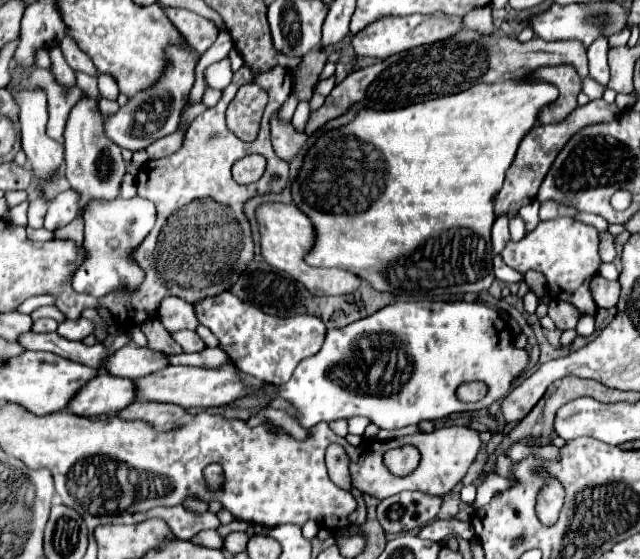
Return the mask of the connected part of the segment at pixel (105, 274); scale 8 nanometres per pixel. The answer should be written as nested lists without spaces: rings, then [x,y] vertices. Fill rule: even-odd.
[[[140,196],[132,200],[112,200],[112,202],[98,202],[92,200],[84,212],[84,262],[80,270],[76,270],[72,278],[72,288],[76,292],[90,294],[94,298],[102,298],[110,292],[126,292],[136,290],[142,280],[144,272],[134,260],[134,250],[142,240],[150,234],[156,222],[156,208],[150,200]]]

